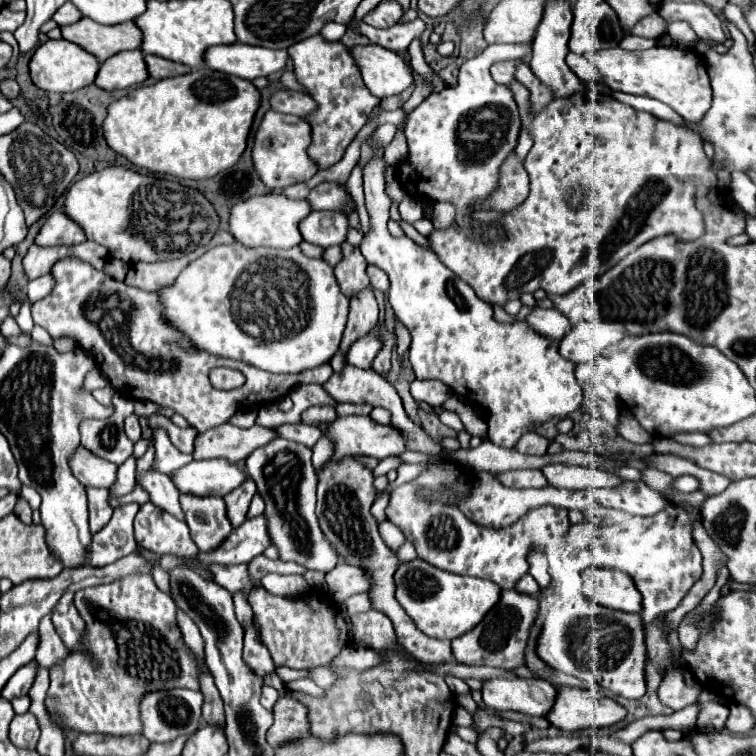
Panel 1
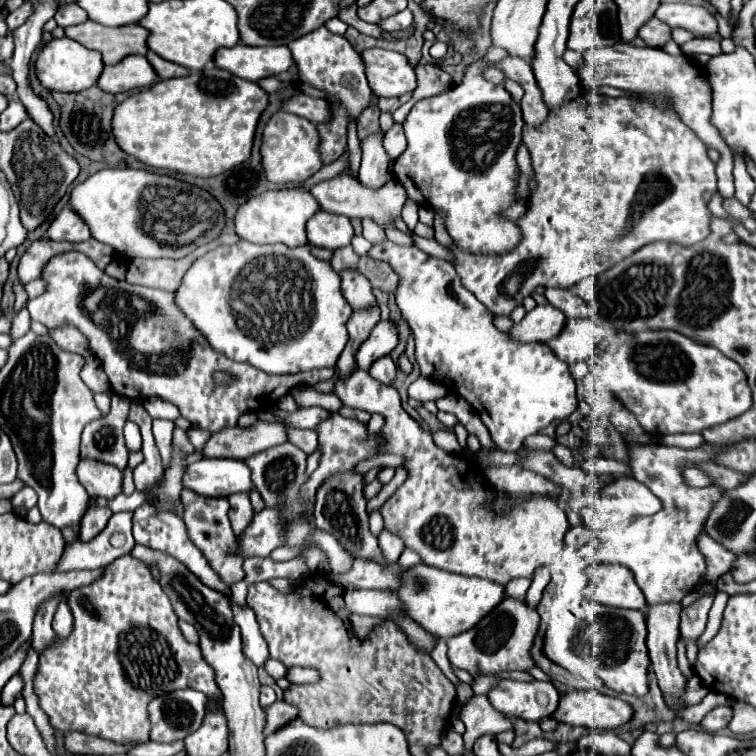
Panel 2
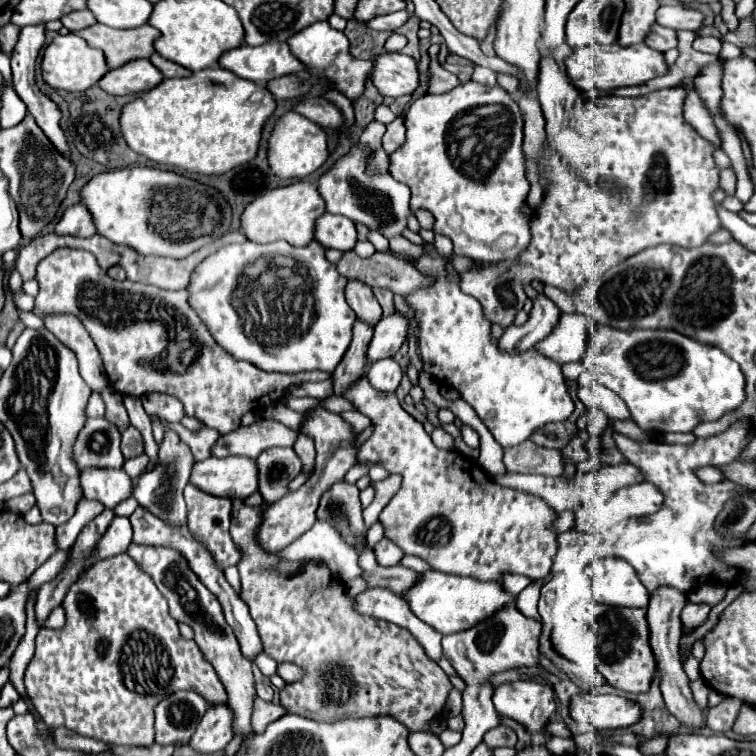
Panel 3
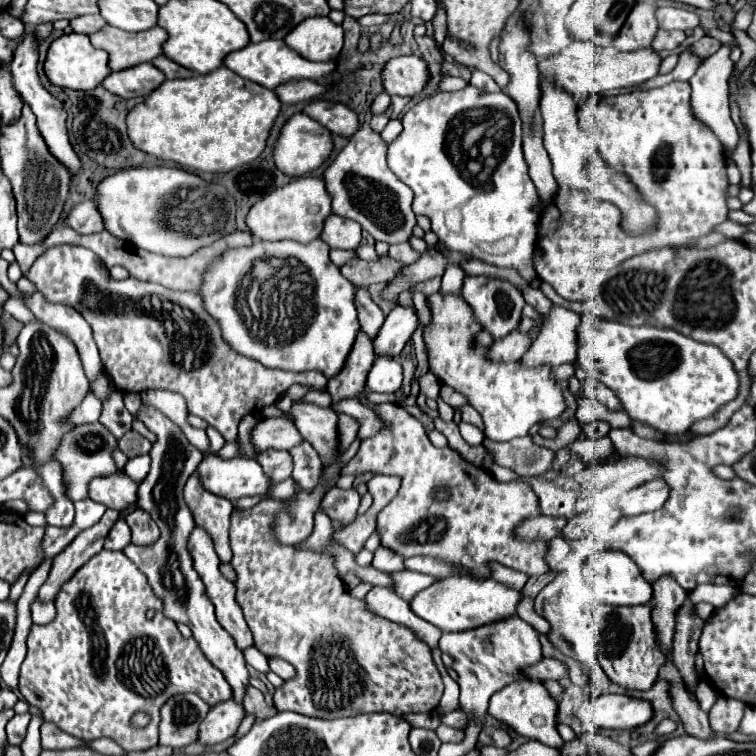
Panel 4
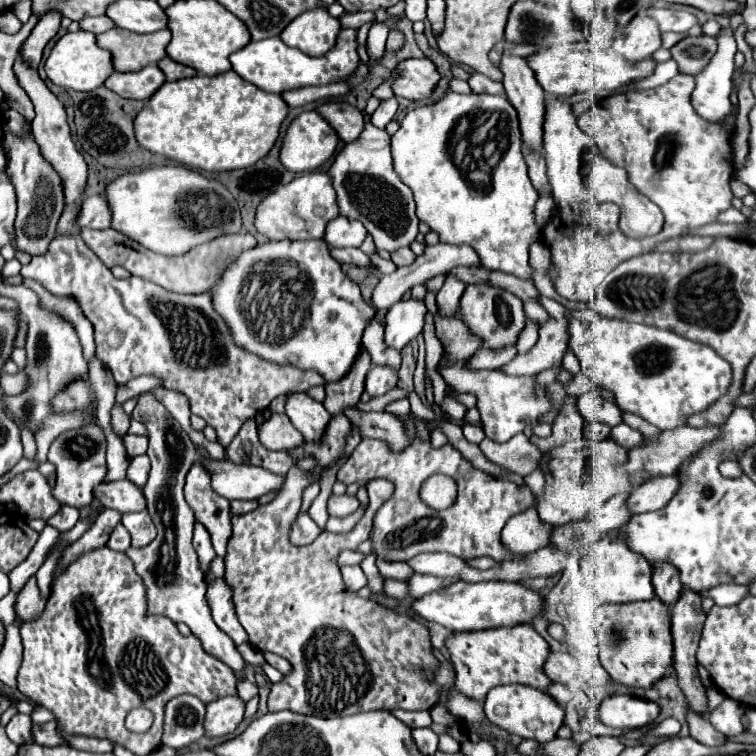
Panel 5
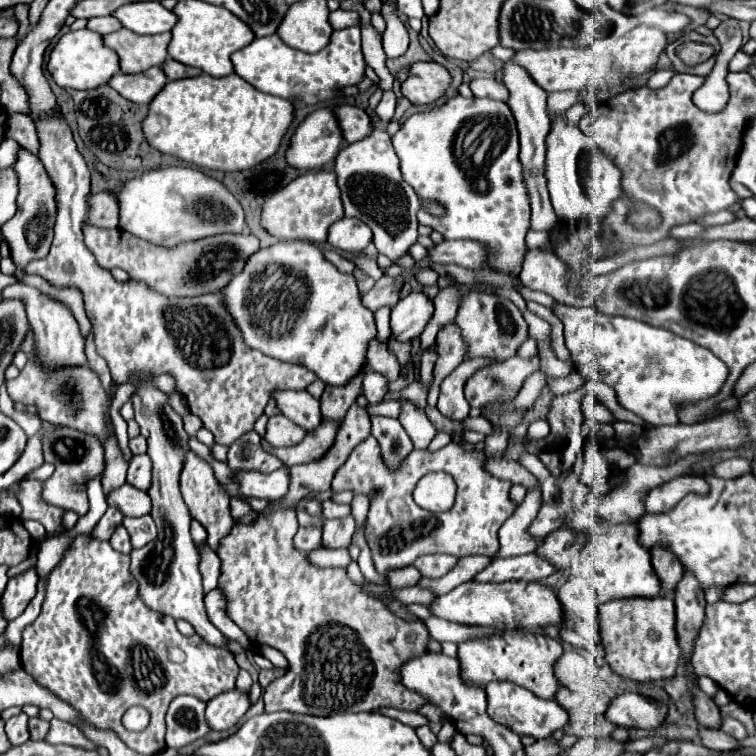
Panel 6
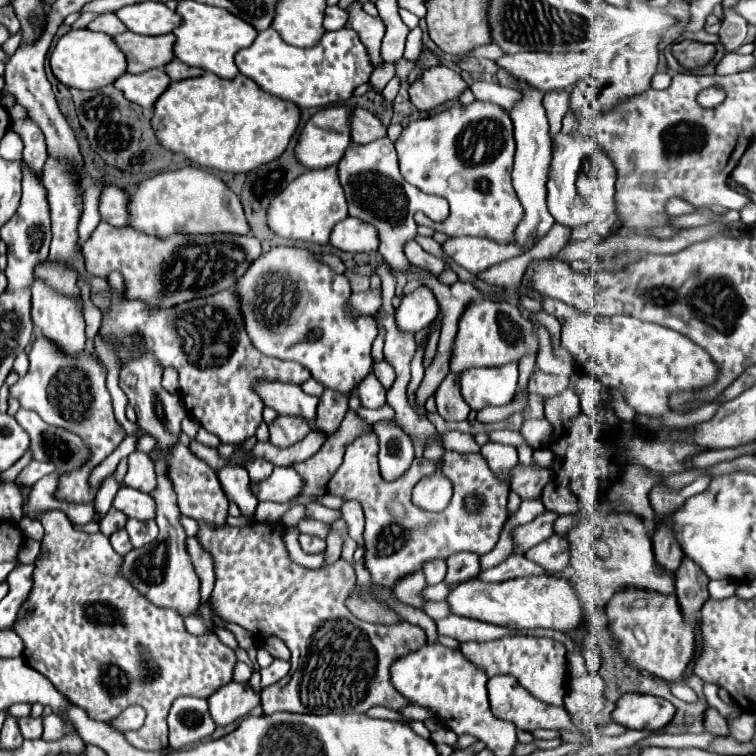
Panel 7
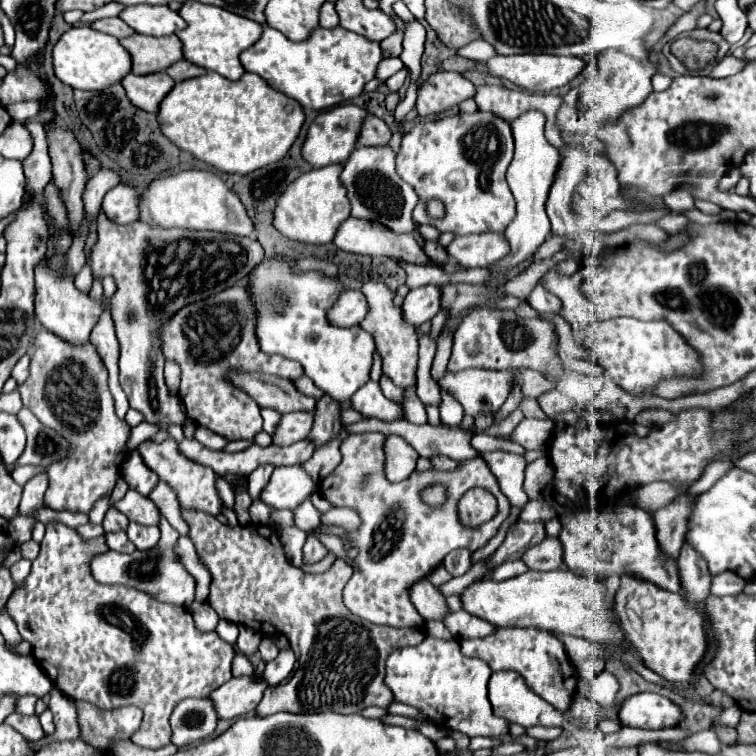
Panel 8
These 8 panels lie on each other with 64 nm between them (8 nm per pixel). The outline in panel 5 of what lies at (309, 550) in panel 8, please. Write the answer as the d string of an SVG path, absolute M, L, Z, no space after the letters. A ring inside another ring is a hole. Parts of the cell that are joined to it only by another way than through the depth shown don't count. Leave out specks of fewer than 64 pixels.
M300 514L296 524L292 526L292 544L308 546L320 536L320 532L322 530L318 528L318 524L308 514Z

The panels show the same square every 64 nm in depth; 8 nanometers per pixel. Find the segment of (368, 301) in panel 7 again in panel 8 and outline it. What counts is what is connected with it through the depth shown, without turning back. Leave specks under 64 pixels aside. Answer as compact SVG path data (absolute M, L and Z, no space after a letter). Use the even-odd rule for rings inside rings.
M344 288L340 292L338 300L334 302L334 306L326 312L326 316L328 316L330 324L340 326L340 328L350 328L362 320L364 312L368 312L364 294L360 290Z

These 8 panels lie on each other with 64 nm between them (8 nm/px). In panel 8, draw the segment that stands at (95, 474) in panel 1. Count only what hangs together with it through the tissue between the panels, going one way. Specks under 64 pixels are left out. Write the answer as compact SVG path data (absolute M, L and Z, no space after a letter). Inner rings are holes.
M128 490L126 496L116 504L116 510L120 510L130 522L138 522L142 526L158 526L160 524L160 512L156 504L134 490Z

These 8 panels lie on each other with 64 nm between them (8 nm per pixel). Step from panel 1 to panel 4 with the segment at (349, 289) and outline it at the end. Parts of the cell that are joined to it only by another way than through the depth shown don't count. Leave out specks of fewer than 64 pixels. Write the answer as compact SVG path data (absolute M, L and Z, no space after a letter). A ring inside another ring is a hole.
M358 288L356 306L360 308L360 324L362 324L362 330L366 332L366 336L372 336L370 340L374 342L374 338L376 338L376 334L378 334L382 322L384 322L384 314L382 314L382 310L370 300L366 288Z

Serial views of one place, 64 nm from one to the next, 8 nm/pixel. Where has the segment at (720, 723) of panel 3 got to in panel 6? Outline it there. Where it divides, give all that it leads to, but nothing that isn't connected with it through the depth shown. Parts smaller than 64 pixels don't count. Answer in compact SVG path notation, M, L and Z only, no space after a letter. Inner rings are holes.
M722 718L722 720L724 720L724 724L722 724L722 732L734 736L736 740L744 740L744 738L748 736L746 726L744 726L742 722L738 722L738 720L734 720L734 718Z

